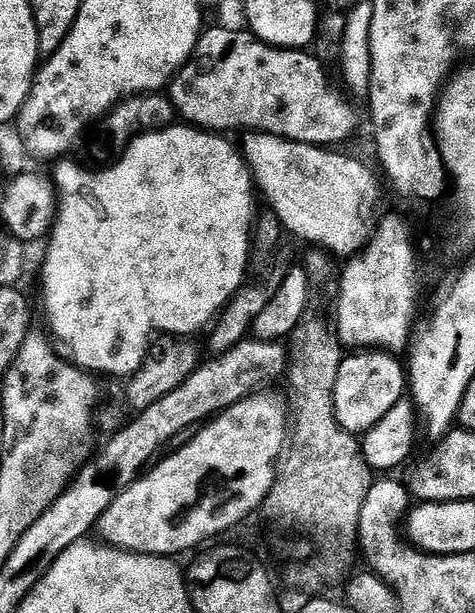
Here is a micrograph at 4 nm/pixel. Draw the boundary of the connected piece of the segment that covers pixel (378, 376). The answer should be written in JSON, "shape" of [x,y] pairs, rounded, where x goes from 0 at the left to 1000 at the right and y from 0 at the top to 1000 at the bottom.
{"shape":[[[792,566],[743,573],[720,581],[714,618],[705,618],[705,677],[735,706],[766,710],[832,664],[857,641],[857,602],[834,589],[825,574]]]}

